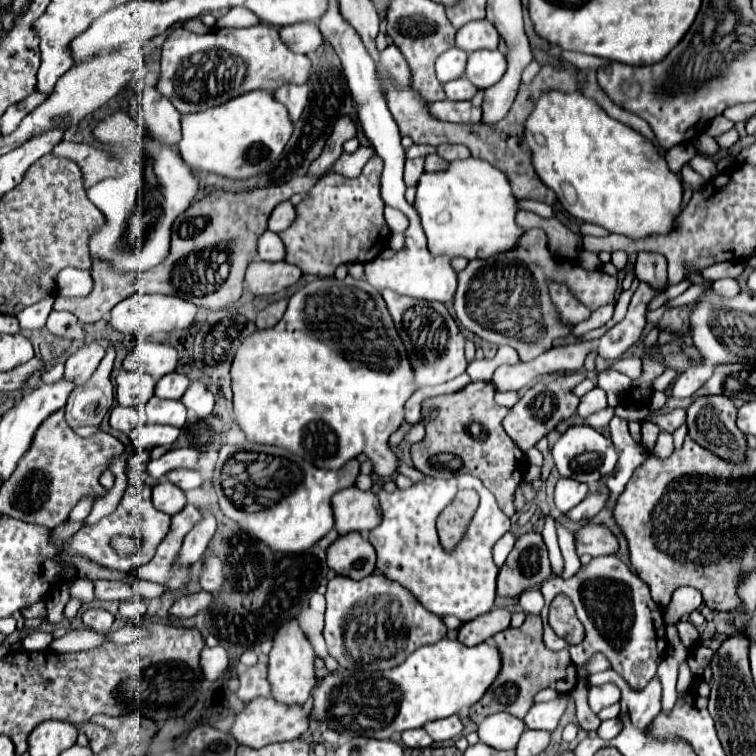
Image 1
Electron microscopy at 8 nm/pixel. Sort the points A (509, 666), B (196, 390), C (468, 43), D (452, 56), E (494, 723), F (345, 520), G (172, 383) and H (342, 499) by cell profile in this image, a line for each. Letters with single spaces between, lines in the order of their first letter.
A
B
C
D
E
F H
G

